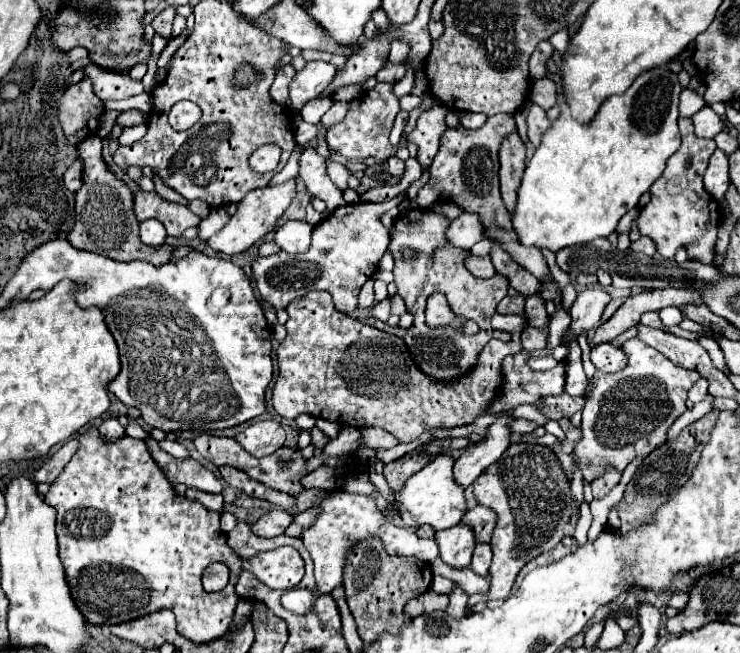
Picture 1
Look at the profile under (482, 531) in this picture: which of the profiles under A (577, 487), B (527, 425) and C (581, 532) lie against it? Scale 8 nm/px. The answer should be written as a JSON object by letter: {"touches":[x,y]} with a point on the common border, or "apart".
{"A":"apart","B":"apart","C":"apart"}

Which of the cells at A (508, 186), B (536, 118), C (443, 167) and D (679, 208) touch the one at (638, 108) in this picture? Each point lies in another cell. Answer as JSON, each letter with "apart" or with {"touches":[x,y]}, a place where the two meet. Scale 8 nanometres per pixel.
{"A":{"touches":[518,186]},"B":{"touches":[543,134]},"C":{"touches":[517,238]},"D":{"touches":[670,155]}}

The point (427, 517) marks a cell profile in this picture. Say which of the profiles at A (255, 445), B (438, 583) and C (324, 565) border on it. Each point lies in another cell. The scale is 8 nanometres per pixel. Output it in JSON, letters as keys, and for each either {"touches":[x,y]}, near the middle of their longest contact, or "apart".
{"A":"apart","B":"apart","C":{"touches":[406,527]}}

